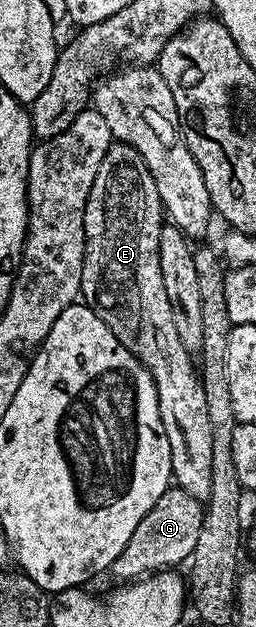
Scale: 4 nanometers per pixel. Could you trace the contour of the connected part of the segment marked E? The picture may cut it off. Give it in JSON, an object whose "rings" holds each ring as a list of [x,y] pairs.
{"rings":[[[117,141],[110,144],[108,153],[104,153],[104,161],[100,161],[100,170],[96,173],[96,181],[92,181],[92,193],[88,193],[88,201],[84,209],[84,233],[86,234],[86,252],[82,258],[82,289],[81,298],[86,306],[92,308],[96,313],[96,317],[100,317],[104,321],[104,325],[108,325],[108,329],[112,329],[112,333],[124,344],[124,346],[136,356],[144,366],[148,369],[148,373],[152,377],[152,381],[156,385],[156,397],[160,401],[160,421],[164,421],[164,433],[168,433],[168,449],[172,453],[172,469],[170,470],[173,482],[177,486],[182,487],[189,493],[191,499],[209,500],[210,490],[212,489],[212,425],[208,422],[208,401],[204,401],[204,389],[202,388],[202,377],[199,368],[196,366],[195,356],[188,349],[184,349],[184,344],[180,341],[179,334],[176,333],[176,324],[172,321],[172,305],[168,305],[168,293],[164,289],[164,277],[160,277],[160,233],[164,226],[164,212],[162,210],[162,202],[160,201],[160,193],[156,189],[156,181],[152,177],[152,173],[148,169],[148,165],[144,161],[144,157],[140,157],[140,153],[132,145],[127,143],[119,143]]]}

